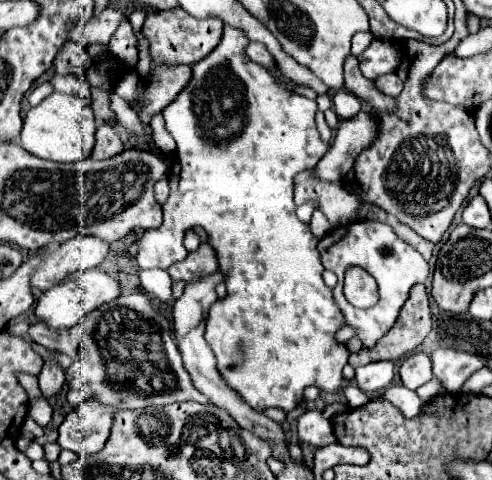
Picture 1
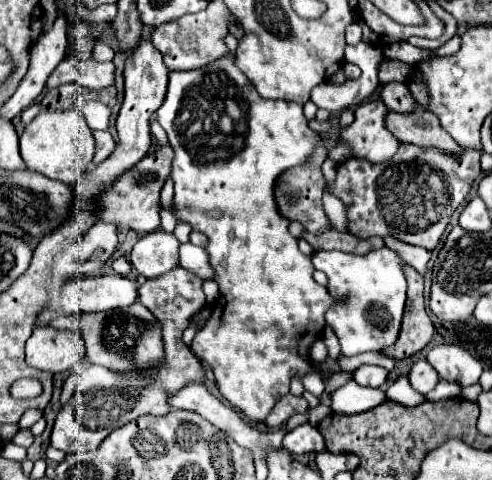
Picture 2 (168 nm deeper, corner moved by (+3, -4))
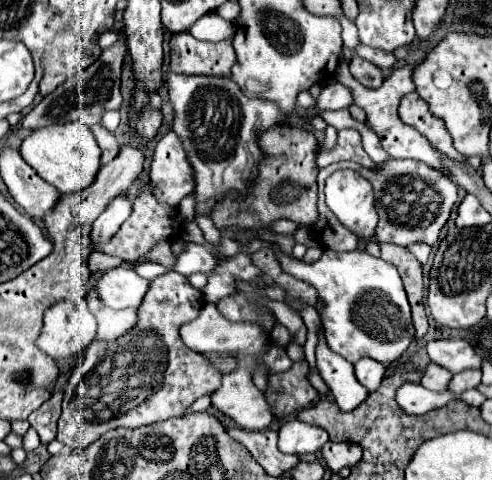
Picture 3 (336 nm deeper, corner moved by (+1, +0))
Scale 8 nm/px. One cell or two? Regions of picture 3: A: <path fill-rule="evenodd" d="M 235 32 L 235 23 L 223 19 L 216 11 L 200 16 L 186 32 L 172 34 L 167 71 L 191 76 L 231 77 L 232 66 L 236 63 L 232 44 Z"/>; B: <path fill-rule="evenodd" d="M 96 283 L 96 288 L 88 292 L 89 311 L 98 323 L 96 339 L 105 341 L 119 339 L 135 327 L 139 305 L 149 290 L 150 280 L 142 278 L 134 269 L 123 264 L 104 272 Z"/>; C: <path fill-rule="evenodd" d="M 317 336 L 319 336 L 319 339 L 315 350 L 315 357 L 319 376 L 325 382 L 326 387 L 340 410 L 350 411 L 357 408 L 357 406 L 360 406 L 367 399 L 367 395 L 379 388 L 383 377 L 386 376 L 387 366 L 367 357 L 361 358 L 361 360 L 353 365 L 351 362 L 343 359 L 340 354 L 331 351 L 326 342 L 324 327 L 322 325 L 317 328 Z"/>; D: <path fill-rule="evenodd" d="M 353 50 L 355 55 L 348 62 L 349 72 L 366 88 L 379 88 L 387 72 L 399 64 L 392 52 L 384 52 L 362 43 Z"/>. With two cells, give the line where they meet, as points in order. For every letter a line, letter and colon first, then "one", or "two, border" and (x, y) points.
A: two, border (186, 31), (201, 40), (218, 41), (220, 39), (231, 39)
B: two, border (97, 288), (99, 298), (109, 307), (115, 309), (135, 307), (137, 309)
C: two, border (354, 365), (353, 372), (356, 379), (370, 392)
D: two, border (355, 55), (358, 54), (386, 72)

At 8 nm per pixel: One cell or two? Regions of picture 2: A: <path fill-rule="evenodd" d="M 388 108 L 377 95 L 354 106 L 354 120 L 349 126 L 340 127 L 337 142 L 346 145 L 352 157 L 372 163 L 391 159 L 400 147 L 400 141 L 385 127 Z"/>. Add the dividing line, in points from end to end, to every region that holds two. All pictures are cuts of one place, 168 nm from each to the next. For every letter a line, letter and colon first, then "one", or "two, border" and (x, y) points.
A: one

